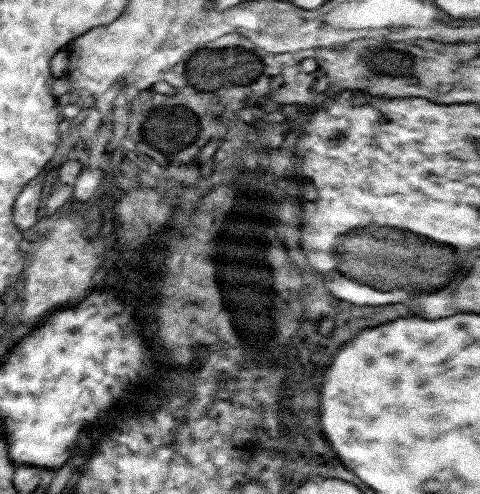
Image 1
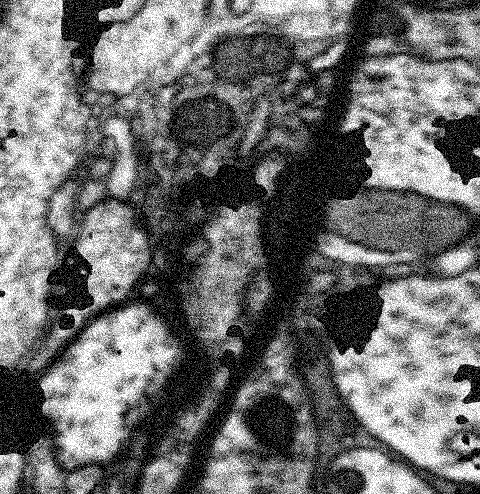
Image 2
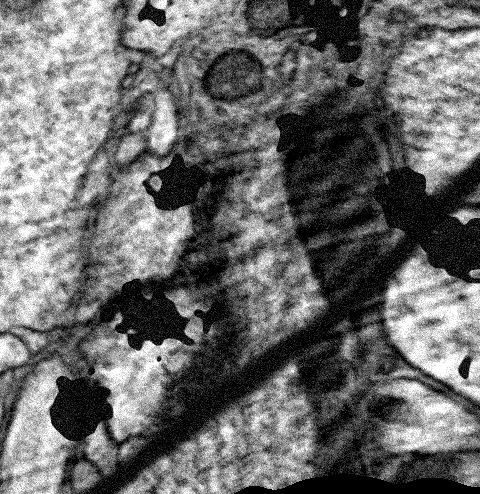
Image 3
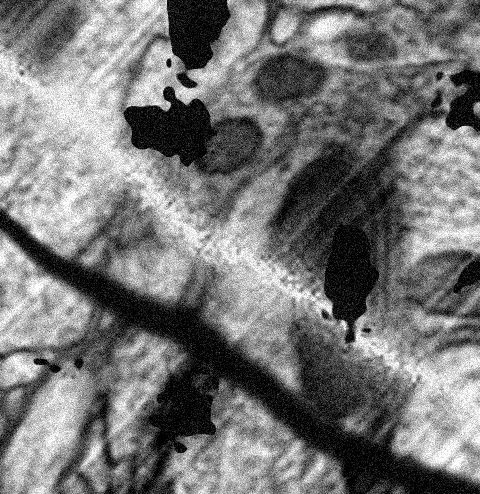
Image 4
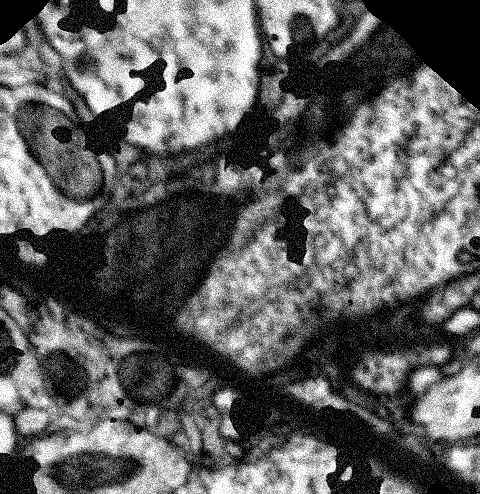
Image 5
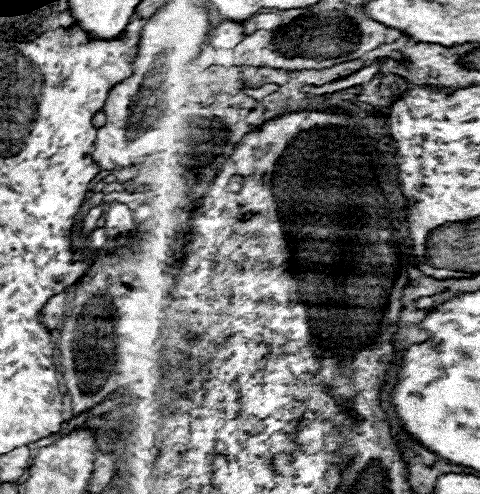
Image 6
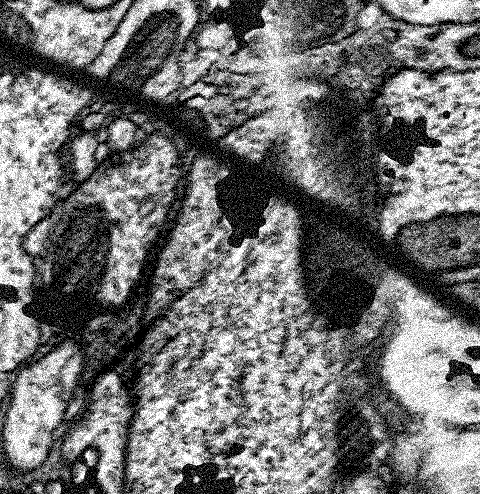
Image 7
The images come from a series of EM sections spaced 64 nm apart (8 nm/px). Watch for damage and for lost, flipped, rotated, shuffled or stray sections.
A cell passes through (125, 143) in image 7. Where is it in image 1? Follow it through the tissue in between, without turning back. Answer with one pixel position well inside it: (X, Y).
(70, 171)

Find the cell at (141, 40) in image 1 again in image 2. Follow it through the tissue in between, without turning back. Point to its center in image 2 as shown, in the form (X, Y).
(125, 54)

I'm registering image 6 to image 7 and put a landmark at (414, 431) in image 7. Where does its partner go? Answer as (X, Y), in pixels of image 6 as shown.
(430, 460)

